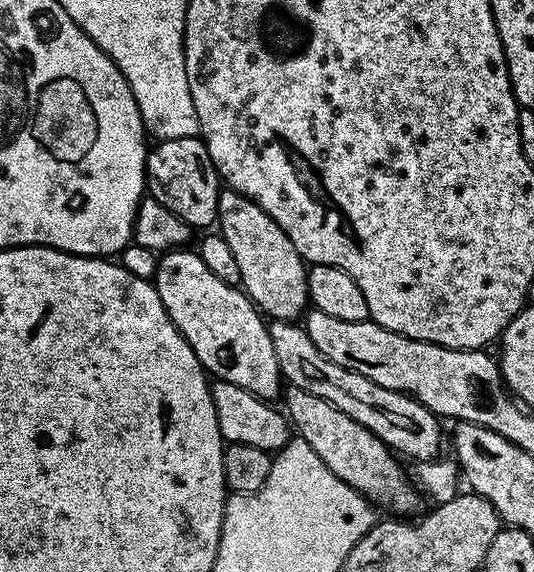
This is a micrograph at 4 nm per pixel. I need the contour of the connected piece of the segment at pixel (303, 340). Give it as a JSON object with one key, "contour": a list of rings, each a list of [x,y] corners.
{"contour":[[[274,318],[268,327],[275,360],[279,360],[282,379],[288,385],[303,388],[303,392],[311,392],[311,396],[320,396],[327,404],[335,404],[339,412],[347,412],[351,420],[363,424],[363,428],[383,440],[390,450],[406,459],[433,460],[440,455],[437,453],[441,450],[442,423],[422,402],[397,390],[383,388],[375,384],[375,380],[367,380],[367,376],[359,376],[359,372],[351,372],[351,368],[327,360],[305,335],[304,325],[296,321]]]}

